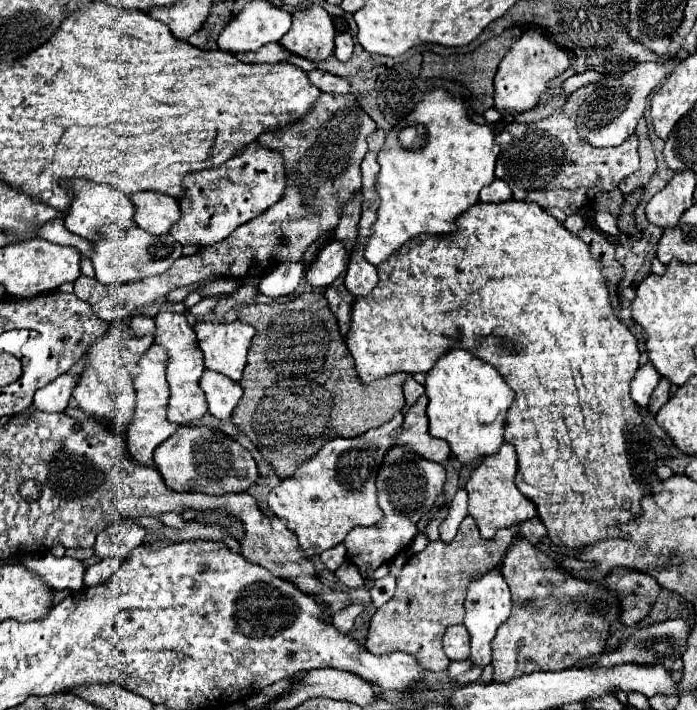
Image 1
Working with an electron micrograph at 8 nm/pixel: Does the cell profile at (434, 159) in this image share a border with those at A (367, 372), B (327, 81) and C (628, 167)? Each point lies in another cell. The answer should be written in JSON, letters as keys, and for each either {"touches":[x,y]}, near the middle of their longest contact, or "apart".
{"A":{"touches":[430,233]},"B":"apart","C":{"touches":[498,154]}}

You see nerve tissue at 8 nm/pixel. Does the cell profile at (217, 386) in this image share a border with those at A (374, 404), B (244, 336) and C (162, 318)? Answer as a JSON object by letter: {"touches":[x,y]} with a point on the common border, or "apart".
{"A":{"touches":[239,399]},"B":{"touches":[222,374]},"C":{"touches":[203,391]}}

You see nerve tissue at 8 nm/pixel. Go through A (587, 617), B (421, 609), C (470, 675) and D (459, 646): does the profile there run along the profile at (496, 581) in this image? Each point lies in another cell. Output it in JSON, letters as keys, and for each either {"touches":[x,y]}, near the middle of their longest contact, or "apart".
{"A":{"touches":[507,617]},"B":{"touches":[467,591]},"C":{"touches":[476,663]},"D":{"touches":[469,639]}}

